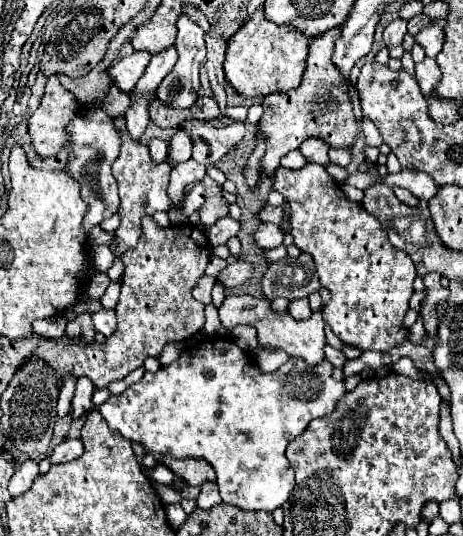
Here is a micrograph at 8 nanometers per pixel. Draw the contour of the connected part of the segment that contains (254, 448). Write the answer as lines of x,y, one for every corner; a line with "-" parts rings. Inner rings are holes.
211,336
185,348
173,364
161,366
157,372
145,372
137,384
131,384
125,392
111,396
105,404
101,404
99,412
113,432
143,444
149,452
167,454
177,460
197,456
209,462
217,472
225,504
251,512
273,512
283,506
295,486
293,468
285,458
287,444
305,432
311,420
329,416
345,394
345,384
343,380
333,378
333,368
335,366
327,358
321,364
311,366
305,364
305,360
291,356
279,370
265,374
249,358
249,354
233,342
233,338

